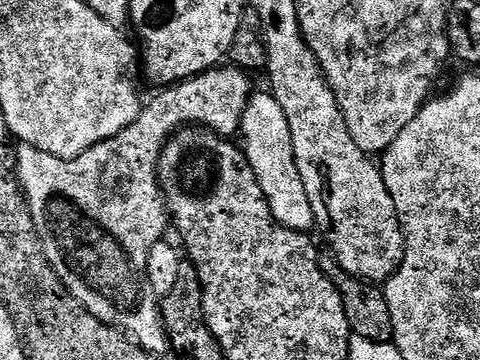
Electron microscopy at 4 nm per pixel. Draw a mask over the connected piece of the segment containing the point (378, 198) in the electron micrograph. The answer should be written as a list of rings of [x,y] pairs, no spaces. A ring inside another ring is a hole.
[[[308,45],[304,48],[266,48],[265,75],[270,75],[268,91],[280,102],[284,114],[288,118],[288,126],[292,134],[294,161],[298,164],[300,174],[311,178],[318,171],[330,179],[330,193],[326,196],[326,216],[330,219],[330,248],[333,259],[341,268],[357,280],[367,282],[385,282],[398,273],[402,259],[406,257],[406,243],[402,227],[396,214],[396,206],[392,202],[392,194],[388,194],[388,186],[384,186],[381,167],[374,164],[369,155],[356,146],[352,134],[348,130],[348,122],[344,122],[344,114],[334,97],[334,91],[326,83],[322,67],[318,65],[316,54]]]

